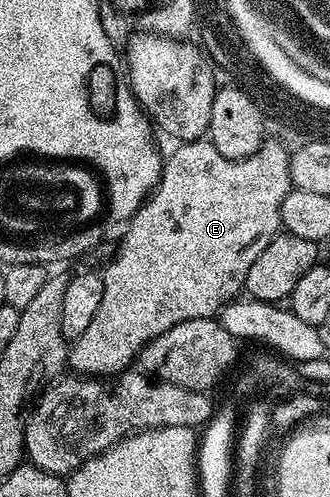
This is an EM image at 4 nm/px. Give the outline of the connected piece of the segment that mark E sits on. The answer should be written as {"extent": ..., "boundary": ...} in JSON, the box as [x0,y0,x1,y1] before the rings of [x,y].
{"extent":[67,138,293,376],"boundary":[[[206,138],[183,141],[176,147],[179,148],[171,156],[169,154],[166,156],[163,171],[159,175],[159,184],[147,196],[147,202],[140,207],[139,212],[126,224],[127,232],[124,233],[123,240],[119,243],[119,252],[112,257],[111,264],[107,268],[102,268],[103,292],[101,293],[101,305],[97,305],[97,313],[93,313],[93,321],[89,321],[85,333],[81,333],[70,344],[67,361],[70,370],[75,370],[72,372],[78,373],[80,376],[118,376],[138,360],[139,353],[144,345],[157,337],[161,337],[161,333],[173,329],[173,325],[181,325],[181,321],[210,319],[218,316],[223,308],[244,290],[243,282],[249,273],[249,268],[253,266],[253,261],[257,261],[257,257],[261,257],[265,245],[269,245],[269,241],[273,241],[275,236],[280,234],[279,210],[281,209],[281,201],[285,201],[287,194],[293,189],[291,185],[291,156],[288,148],[282,142],[264,142],[263,146],[257,149],[257,153],[253,153],[248,159],[221,157],[221,153],[217,153],[217,149]]]}

